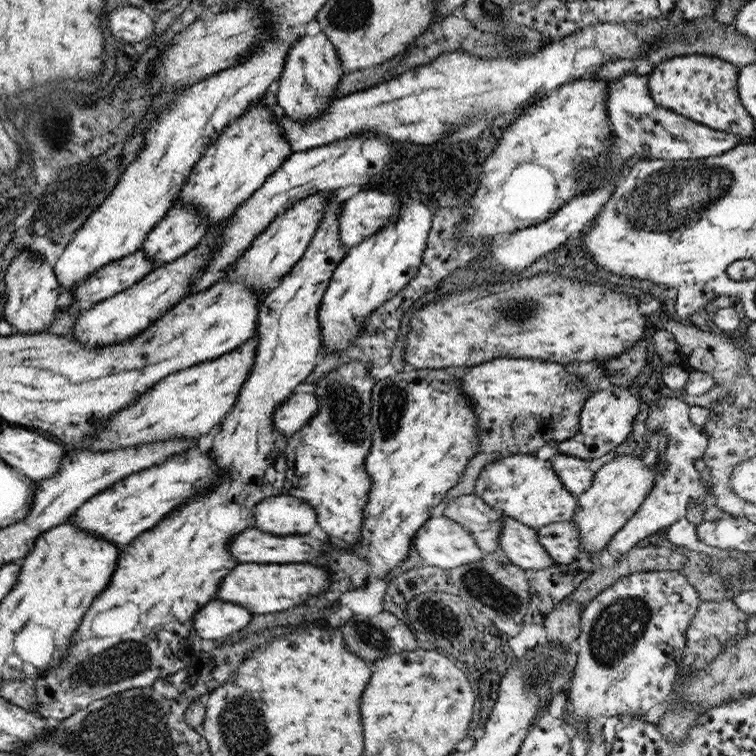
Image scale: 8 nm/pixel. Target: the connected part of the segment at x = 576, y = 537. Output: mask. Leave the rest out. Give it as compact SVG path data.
M572 521L548 524L537 529L538 540L556 565L574 561L581 552L580 530Z

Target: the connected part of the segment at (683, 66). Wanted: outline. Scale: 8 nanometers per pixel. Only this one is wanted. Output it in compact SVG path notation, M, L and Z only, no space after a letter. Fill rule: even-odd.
M676 55L648 74L648 91L658 106L720 131L730 131L743 140L754 132L754 117L746 111L737 90L739 72L732 63L708 55Z

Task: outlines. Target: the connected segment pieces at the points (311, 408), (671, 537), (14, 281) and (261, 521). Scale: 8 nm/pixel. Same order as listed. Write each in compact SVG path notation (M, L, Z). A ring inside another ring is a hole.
M292 393L272 413L272 422L285 436L298 432L318 411L318 398L314 393Z
M685 517L676 520L666 530L666 539L678 547L706 554L712 559L728 560L736 559L741 553L736 550L723 550L722 548L713 548L709 544L700 541L697 536L697 526L691 524Z
M29 247L15 253L5 276L5 290L8 293L3 319L16 327L15 334L35 335L46 332L53 323L57 300L61 294L54 267L45 258L36 259Z
M292 496L266 498L253 510L256 528L274 536L308 534L317 520L314 510L306 502Z

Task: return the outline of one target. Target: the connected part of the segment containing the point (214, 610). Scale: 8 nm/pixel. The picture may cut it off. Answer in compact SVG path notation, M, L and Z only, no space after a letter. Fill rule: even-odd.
M214 600L196 612L192 621L193 630L202 640L225 639L234 633L248 629L252 616L248 608L236 606L232 602Z

